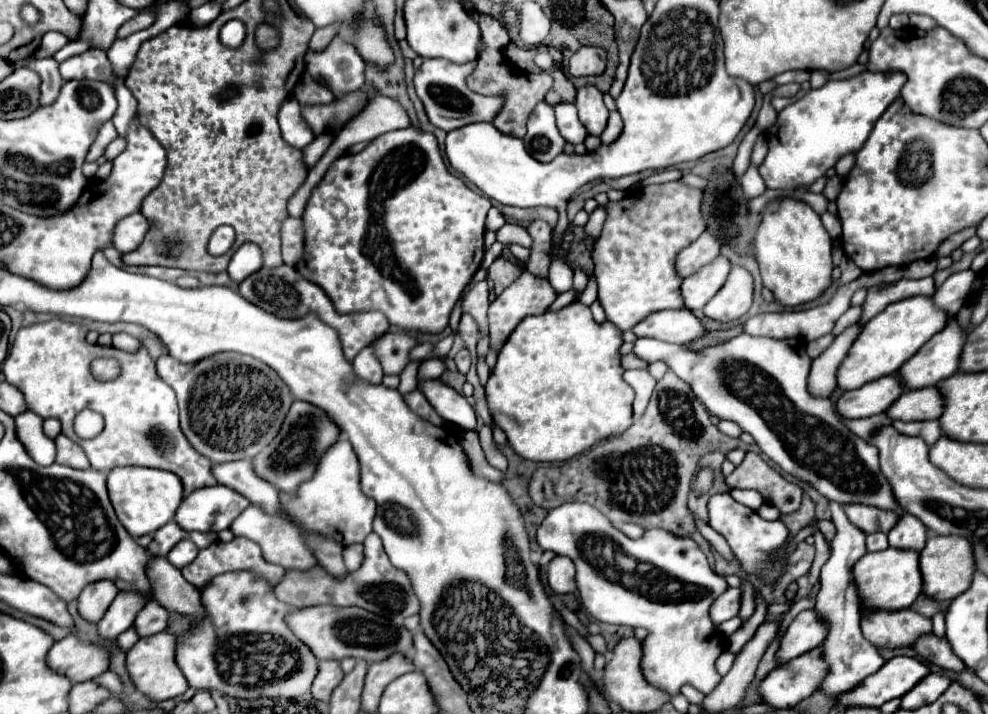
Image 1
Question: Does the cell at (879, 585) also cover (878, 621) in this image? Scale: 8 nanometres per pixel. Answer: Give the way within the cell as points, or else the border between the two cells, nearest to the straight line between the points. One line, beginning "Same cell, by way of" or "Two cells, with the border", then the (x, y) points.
Two cells, with the border (861, 610), (864, 610), (866, 612), (892, 612), (906, 610), (907, 608), (910, 608)

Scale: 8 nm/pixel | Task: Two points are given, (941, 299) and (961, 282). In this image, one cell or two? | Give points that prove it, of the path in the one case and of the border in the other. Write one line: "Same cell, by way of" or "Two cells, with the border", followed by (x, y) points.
Same cell, by way of (947, 298)

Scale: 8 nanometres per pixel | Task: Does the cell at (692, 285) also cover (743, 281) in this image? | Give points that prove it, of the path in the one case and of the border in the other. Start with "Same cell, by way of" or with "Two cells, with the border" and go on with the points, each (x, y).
Two cells, with the border (702, 311), (705, 304), (723, 287), (734, 263)

